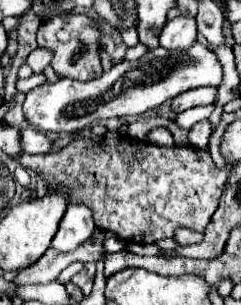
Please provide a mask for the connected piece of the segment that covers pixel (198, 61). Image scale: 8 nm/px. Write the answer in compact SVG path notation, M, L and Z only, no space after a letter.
M195 40L189 50L171 52L159 46L149 50L139 60L133 62L123 60L91 82L77 82L77 80L46 82L27 92L23 110L25 110L25 118L37 130L77 132L105 118L141 116L143 112L161 106L165 100L183 94L185 90L193 90L199 86L219 86L221 78L223 78L223 66L217 60L215 52L209 46Z

